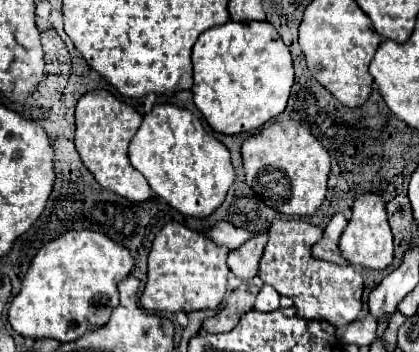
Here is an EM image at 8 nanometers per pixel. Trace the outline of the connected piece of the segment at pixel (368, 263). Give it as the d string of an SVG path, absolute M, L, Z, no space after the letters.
M375 194L359 196L353 204L353 216L347 224L347 228L341 234L339 250L343 258L353 266L363 266L369 270L385 270L393 260L393 236L389 230L387 214L383 210L383 200Z

